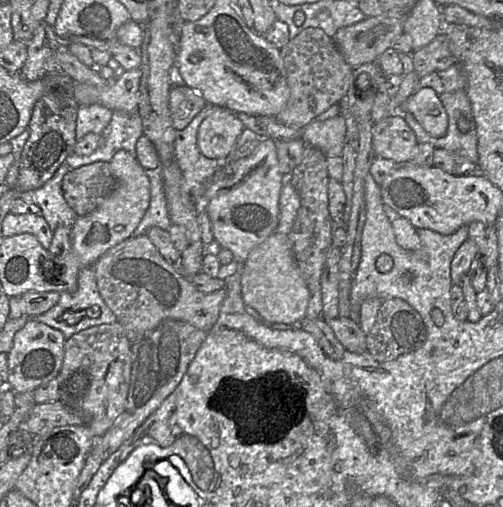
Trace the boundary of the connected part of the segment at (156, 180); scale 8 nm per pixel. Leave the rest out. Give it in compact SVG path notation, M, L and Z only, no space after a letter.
M162 164L155 169L144 170L150 181L150 201L140 224L132 234L133 237L147 234L148 230L155 226L168 230L172 225L164 191Z

